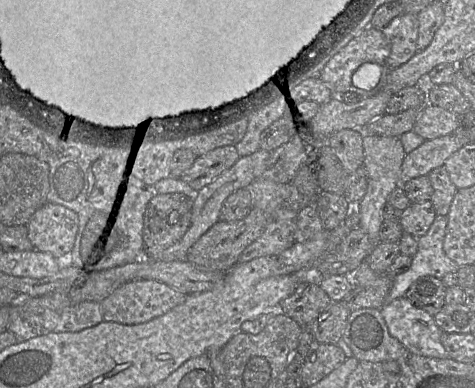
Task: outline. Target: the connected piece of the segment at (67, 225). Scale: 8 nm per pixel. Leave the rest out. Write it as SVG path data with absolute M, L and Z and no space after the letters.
M45 203L32 215L26 227L35 250L65 260L74 247L78 218L73 211L61 205Z

